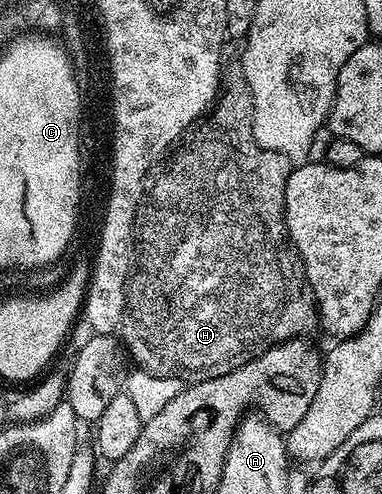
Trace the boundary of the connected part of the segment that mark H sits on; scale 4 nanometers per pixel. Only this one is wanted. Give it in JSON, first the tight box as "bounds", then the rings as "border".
{"bounds":[121,64,319,383],"border":[[[242,64],[229,65],[222,70],[219,91],[211,108],[183,132],[183,136],[175,142],[170,152],[152,168],[149,174],[150,180],[144,184],[139,198],[139,215],[135,219],[137,230],[135,274],[132,275],[131,282],[127,281],[125,285],[121,341],[130,360],[153,377],[177,377],[183,383],[208,381],[217,379],[221,375],[229,375],[229,371],[237,371],[242,365],[249,364],[254,357],[260,357],[266,349],[272,349],[282,341],[291,341],[295,337],[306,338],[311,335],[307,333],[317,329],[319,319],[319,310],[315,308],[315,296],[311,284],[308,283],[307,275],[303,272],[303,263],[295,252],[294,245],[291,244],[291,234],[287,232],[285,183],[291,174],[293,162],[285,155],[263,149],[255,142],[253,91],[245,79]]]}

